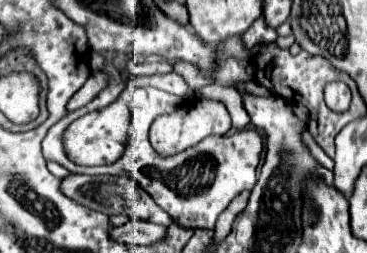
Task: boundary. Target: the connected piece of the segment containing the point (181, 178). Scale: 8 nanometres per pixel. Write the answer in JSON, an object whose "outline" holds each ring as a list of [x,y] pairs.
{"outline":[[[106,63],[104,71],[110,75],[110,87],[106,87],[94,101],[90,101],[86,107],[68,113],[64,119],[60,119],[56,125],[52,125],[42,141],[42,155],[46,161],[56,161],[70,169],[72,173],[86,173],[86,175],[126,175],[140,183],[144,191],[152,195],[152,199],[182,227],[188,229],[214,229],[220,213],[230,205],[230,201],[240,195],[242,191],[250,191],[256,185],[256,167],[260,163],[262,153],[262,135],[256,129],[242,129],[234,135],[210,135],[196,143],[194,147],[188,147],[182,153],[164,157],[154,151],[154,147],[148,141],[146,127],[132,129],[128,135],[126,151],[124,155],[102,167],[80,167],[74,161],[68,159],[64,149],[64,125],[70,125],[74,119],[102,109],[116,101],[116,97],[122,93],[124,79],[118,69],[114,69],[110,63]]]}

